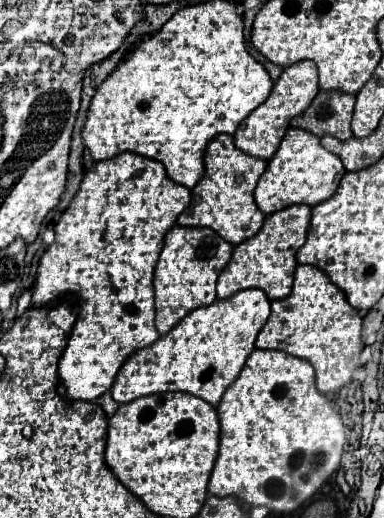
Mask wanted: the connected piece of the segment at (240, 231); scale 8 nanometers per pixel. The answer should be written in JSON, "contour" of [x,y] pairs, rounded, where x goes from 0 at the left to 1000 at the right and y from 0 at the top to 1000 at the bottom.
{"contour":[[[568,259],[536,286],[531,301],[536,336],[500,363],[495,398],[464,417],[469,436],[536,436],[573,452],[599,471],[625,471],[641,459],[656,459],[688,432],[688,413],[661,390],[661,363],[672,344],[693,328],[693,309],[635,297],[615,286],[599,259]]]}

